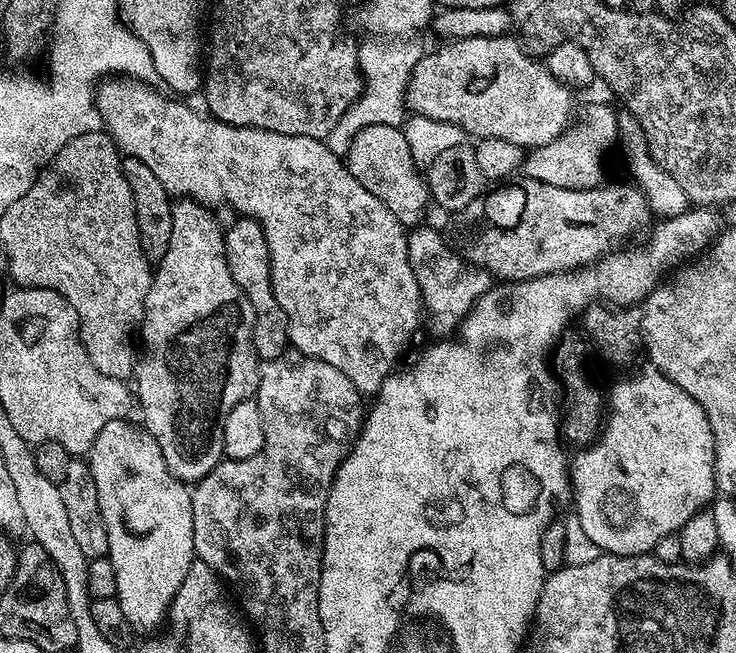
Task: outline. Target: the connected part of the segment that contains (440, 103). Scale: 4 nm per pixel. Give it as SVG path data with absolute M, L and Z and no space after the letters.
M505 34L449 39L437 52L425 51L409 78L404 98L407 111L417 116L434 118L438 122L450 122L472 138L506 138L508 142L514 142L525 150L554 142L554 138L558 138L573 119L573 93L562 82L558 82L554 74L550 74L547 63L540 61L539 64L534 57L527 56L520 49L521 41L511 40L510 37Z

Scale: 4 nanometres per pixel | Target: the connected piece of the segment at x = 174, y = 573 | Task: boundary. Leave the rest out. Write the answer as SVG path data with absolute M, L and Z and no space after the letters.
M121 418L108 422L102 430L98 430L98 438L94 438L92 448L86 453L86 463L98 490L98 510L106 526L106 559L114 566L116 579L114 598L122 606L122 612L126 614L132 629L140 633L165 623L174 594L178 586L182 586L182 578L186 578L193 560L196 559L194 514L191 491L186 487L185 481L177 478L166 466L162 458L162 446L158 446L147 428L135 428L134 425L127 424L128 422Z

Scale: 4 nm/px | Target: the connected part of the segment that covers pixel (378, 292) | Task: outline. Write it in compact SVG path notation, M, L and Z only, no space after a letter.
M123 74L117 75L115 78L108 78L103 81L97 87L94 95L96 97L96 108L99 109L103 125L106 127L106 131L109 136L111 136L112 141L116 143L117 149L124 156L133 156L138 158L138 162L143 162L149 170L153 171L154 175L158 177L158 182L162 182L162 186L166 191L168 191L169 197L172 198L187 198L189 200L195 200L198 204L203 204L205 206L213 206L212 204L229 204L230 207L236 211L241 217L247 218L249 220L257 220L262 226L264 231L264 237L268 243L268 261L272 267L272 289L274 290L274 298L278 302L278 306L282 306L282 310L286 314L288 319L288 342L289 345L295 351L301 352L304 356L309 356L310 358L318 358L322 362L330 362L330 366L334 366L334 370L342 370L342 374L346 374L346 378L350 378L350 382L354 382L354 386L362 394L375 394L380 390L380 383L397 367L396 359L400 356L400 351L407 346L412 340L412 335L416 332L416 327L419 326L420 320L422 324L422 301L420 299L420 291L418 290L418 282L414 278L414 270L410 266L410 258L408 257L408 232L406 231L405 225L398 222L398 218L394 218L394 214L390 214L390 210L386 210L386 206L378 198L374 198L374 194L370 194L370 190L366 190L366 186L362 186L362 182L358 182L358 178L354 178L350 174L347 163L341 157L335 156L331 150L328 149L327 143L324 140L315 140L314 138L306 138L305 136L291 136L290 134L278 134L277 132L271 132L270 130L262 130L261 128L239 128L233 124L224 124L218 119L209 118L207 115L199 116L192 108L187 108L183 104L183 99L173 98L171 95L163 96L160 92L155 92L152 89L153 85L151 83L145 82L143 80L138 80L135 78L129 78Z

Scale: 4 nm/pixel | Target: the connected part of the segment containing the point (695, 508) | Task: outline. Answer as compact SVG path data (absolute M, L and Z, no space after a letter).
M647 371L633 380L622 381L613 390L612 396L610 392L610 411L607 413L602 435L595 444L581 451L584 453L576 461L573 459L570 464L570 488L574 493L574 504L576 500L574 515L582 522L582 530L586 530L590 542L594 542L594 546L598 546L601 553L609 556L642 556L651 553L659 540L677 535L680 528L686 526L686 522L690 522L694 514L705 511L716 494L716 447L706 412L702 410L702 406L698 406L694 397L682 390L682 386L670 382L670 378L666 378L661 372Z

